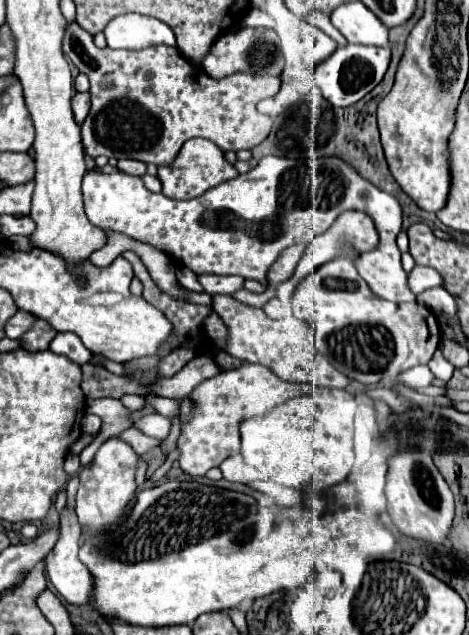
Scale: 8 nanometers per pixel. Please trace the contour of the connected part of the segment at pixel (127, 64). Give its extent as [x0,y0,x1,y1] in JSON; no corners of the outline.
[63,22,279,166]

